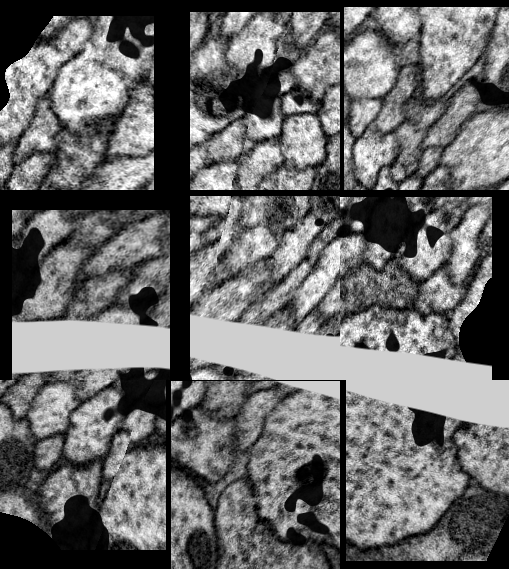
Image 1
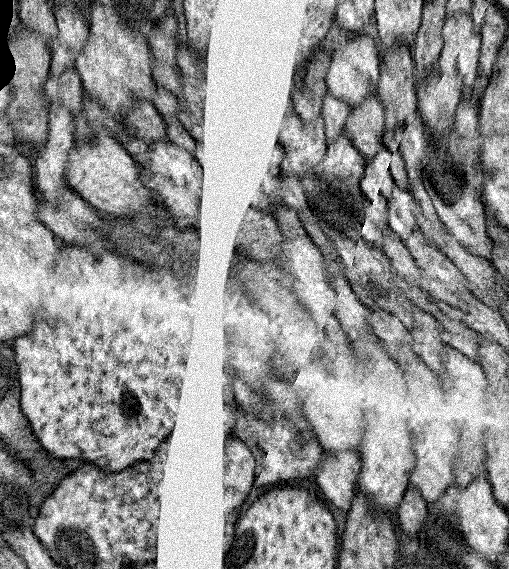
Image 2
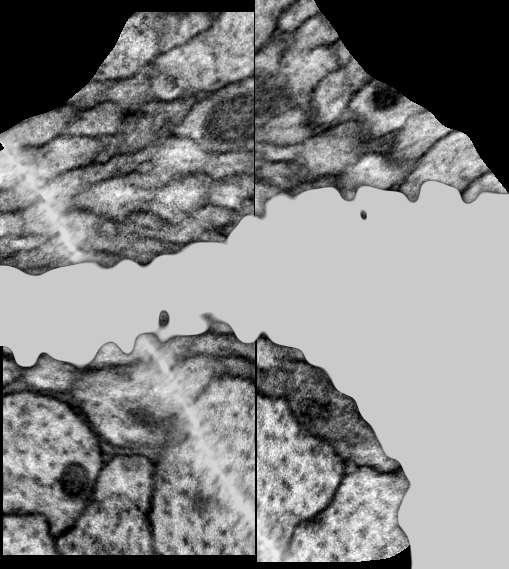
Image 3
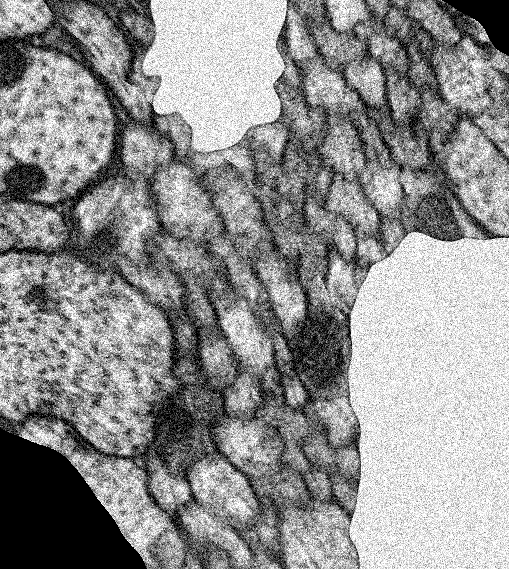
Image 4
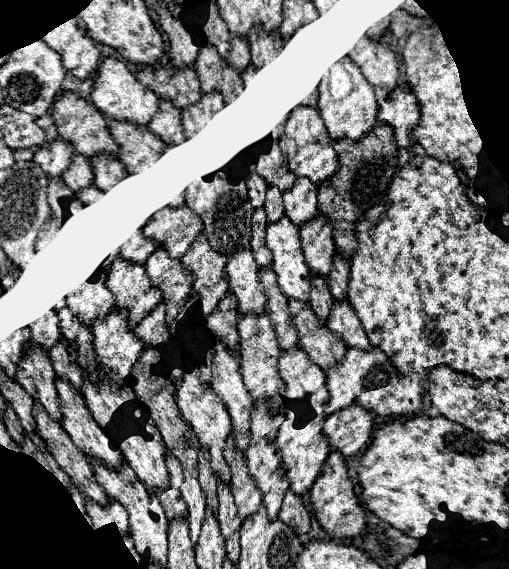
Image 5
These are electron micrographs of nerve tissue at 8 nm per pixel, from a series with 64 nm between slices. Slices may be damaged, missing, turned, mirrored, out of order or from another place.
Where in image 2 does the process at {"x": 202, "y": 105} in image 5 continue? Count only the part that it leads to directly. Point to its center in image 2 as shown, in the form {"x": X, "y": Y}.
{"x": 304, "y": 142}

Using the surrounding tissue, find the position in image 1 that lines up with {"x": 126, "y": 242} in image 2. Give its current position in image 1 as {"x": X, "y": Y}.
{"x": 408, "y": 295}

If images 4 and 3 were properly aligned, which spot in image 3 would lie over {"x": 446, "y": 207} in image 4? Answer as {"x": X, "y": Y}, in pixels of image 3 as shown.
{"x": 232, "y": 98}

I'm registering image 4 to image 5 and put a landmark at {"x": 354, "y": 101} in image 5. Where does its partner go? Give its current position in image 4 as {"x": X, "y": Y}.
{"x": 216, "y": 494}

